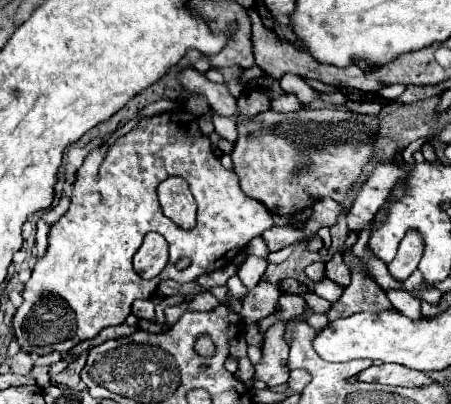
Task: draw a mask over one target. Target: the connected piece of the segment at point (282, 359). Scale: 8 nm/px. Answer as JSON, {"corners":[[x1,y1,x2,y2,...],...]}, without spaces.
{"corners":[[276,322,266,330,262,362,256,366,256,380,266,382,266,386,286,384,290,378,290,370,286,370,286,354,288,346,282,340,284,322]]}

